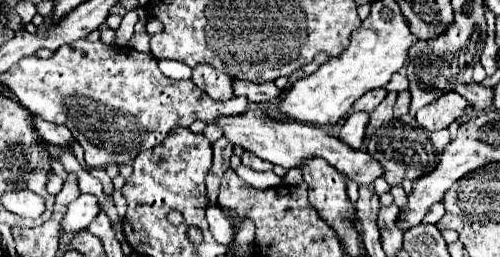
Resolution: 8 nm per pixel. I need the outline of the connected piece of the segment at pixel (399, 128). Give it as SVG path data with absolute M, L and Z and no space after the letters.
M402 115L398 119L392 119L384 127L380 127L378 133L372 135L372 139L368 143L368 153L382 165L384 179L390 185L398 185L398 183L402 183L404 177L416 179L424 173L428 173L430 169L434 169L434 165L440 161L440 153L444 151L448 141L450 141L448 129L428 133L412 117Z

